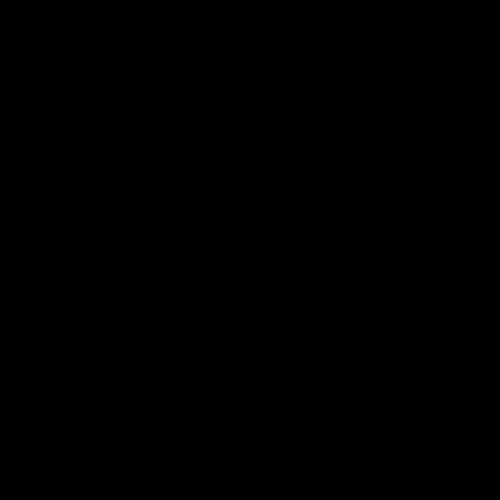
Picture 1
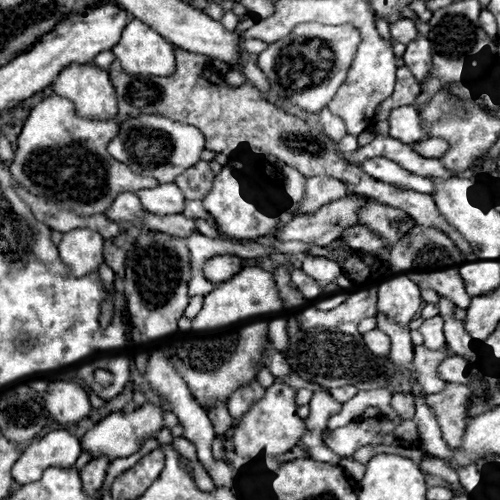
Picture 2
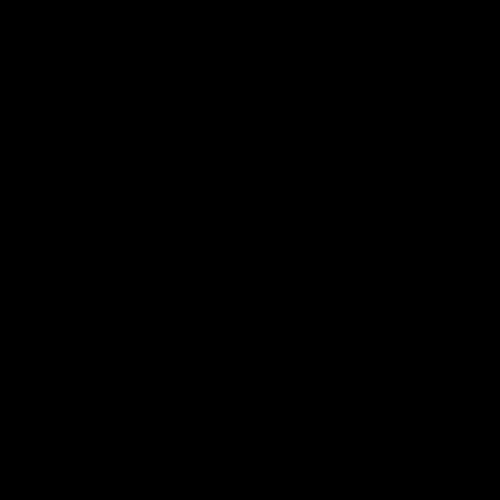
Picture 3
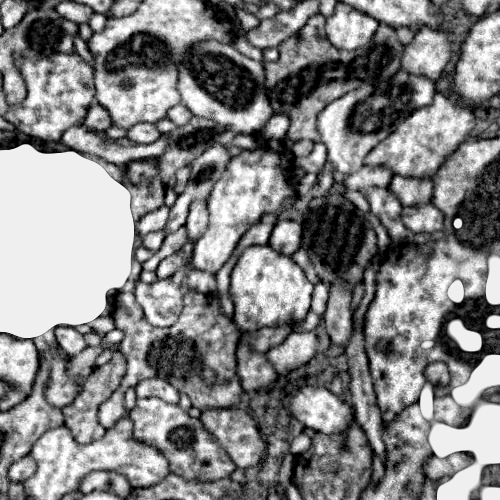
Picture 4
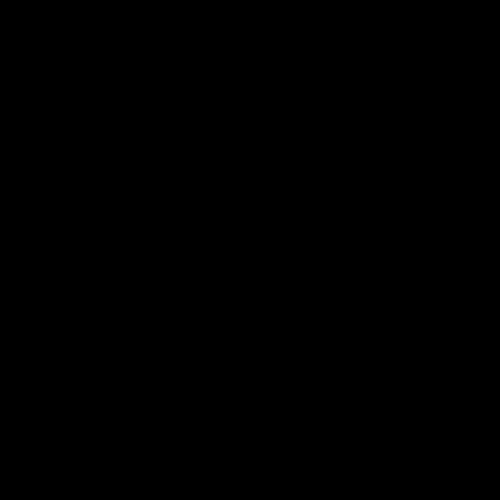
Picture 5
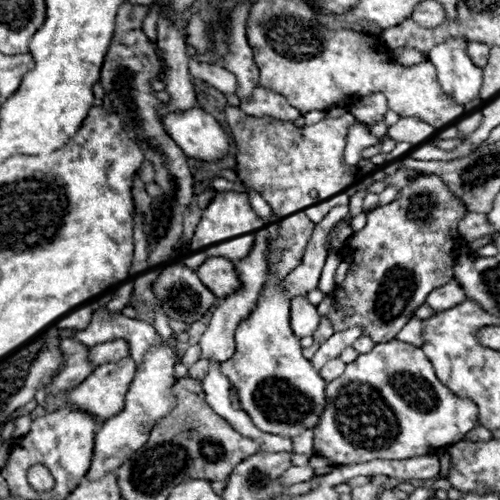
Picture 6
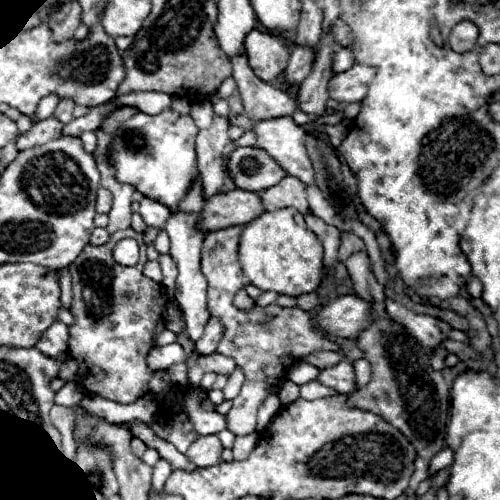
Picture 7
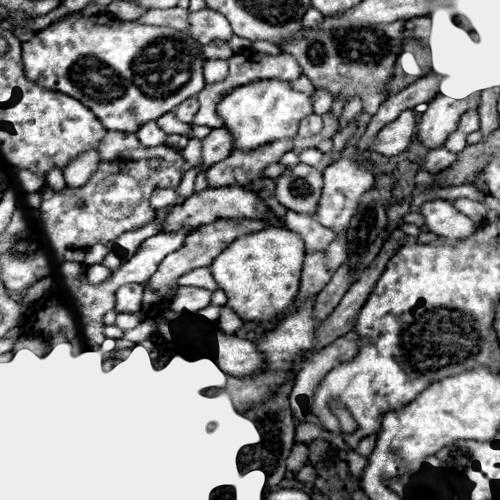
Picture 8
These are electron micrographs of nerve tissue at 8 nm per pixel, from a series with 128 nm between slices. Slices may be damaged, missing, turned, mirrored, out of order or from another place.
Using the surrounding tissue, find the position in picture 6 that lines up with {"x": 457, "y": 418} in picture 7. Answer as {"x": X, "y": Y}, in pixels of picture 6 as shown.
{"x": 191, "y": 0}

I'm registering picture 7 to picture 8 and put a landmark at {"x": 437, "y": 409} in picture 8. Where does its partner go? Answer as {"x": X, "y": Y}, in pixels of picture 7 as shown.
{"x": 495, "y": 208}

